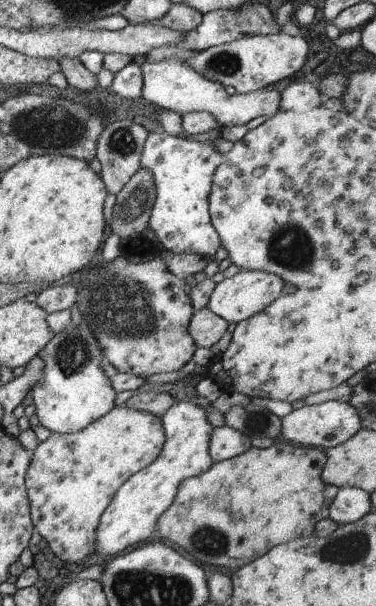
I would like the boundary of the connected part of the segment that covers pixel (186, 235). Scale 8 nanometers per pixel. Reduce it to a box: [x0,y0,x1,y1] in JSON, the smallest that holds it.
[140,132,224,255]

